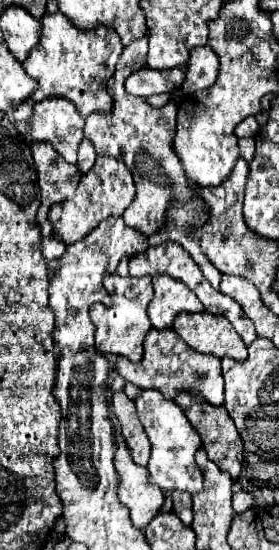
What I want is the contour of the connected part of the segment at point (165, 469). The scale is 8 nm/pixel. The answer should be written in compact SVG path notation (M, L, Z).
M142 390L140 396L134 400L134 404L138 410L138 418L152 444L150 462L146 466L150 474L148 478L150 484L156 484L162 492L174 492L174 490L182 490L190 494L200 492L204 488L204 476L194 462L194 454L202 448L202 440L196 434L196 430L192 430L182 408L176 402L166 400L156 390Z

